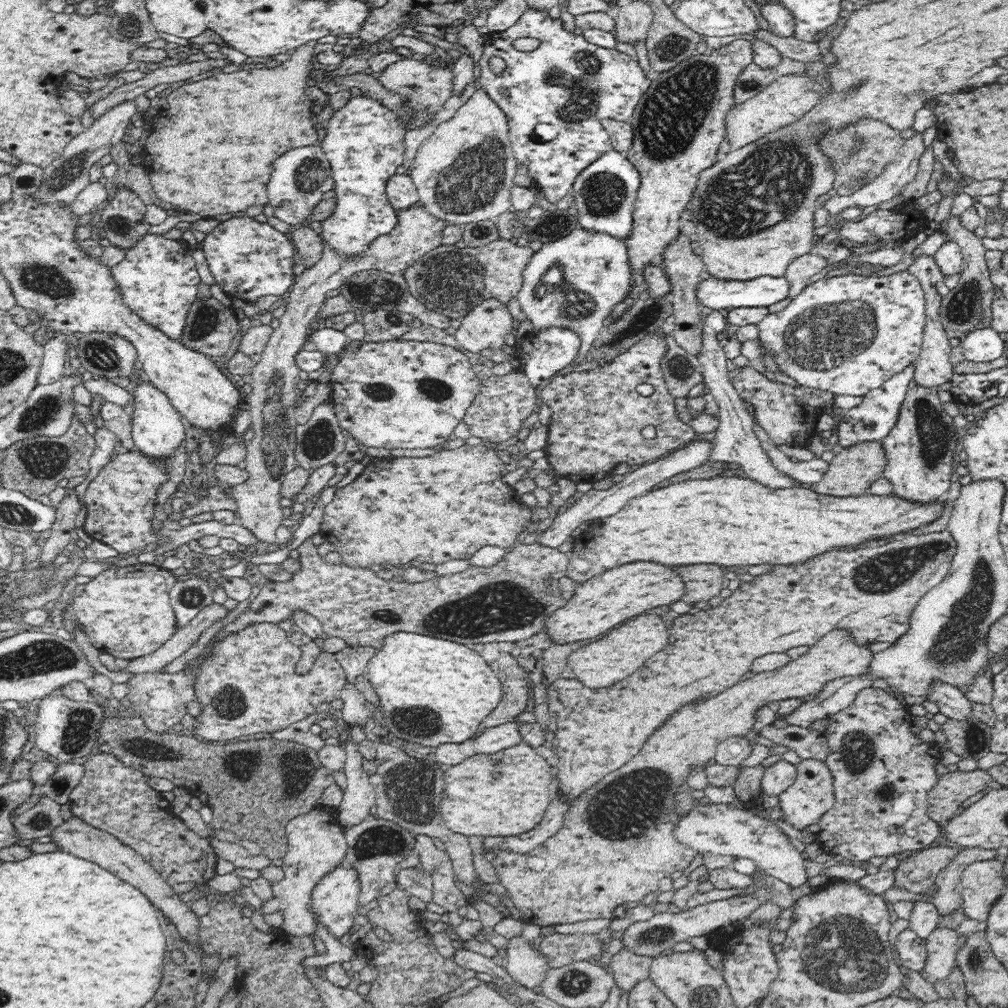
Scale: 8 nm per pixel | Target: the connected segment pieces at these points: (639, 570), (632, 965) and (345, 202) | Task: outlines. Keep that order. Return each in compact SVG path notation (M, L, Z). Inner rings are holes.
M650 562L624 564L588 582L578 583L574 596L547 618L545 632L558 644L577 645L580 640L608 633L624 620L638 616L650 608L678 602L682 596L684 582L676 570Z
M623 948L616 953L609 963L612 969L611 976L615 981L616 987L622 993L629 994L636 984L642 980L649 979L649 967L652 958L638 956Z
M351 96L344 107L333 112L327 125L327 136L319 142L331 166L337 205L334 213L321 222L322 237L338 254L354 256L368 248L378 236L389 234L396 226L395 208L386 198L386 182L396 174L396 168L402 166L404 160L405 127L398 120L392 109L385 107L380 101L371 97Z

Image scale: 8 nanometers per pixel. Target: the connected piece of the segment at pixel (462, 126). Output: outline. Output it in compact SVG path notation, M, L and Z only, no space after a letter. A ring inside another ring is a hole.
M481 89L474 92L451 119L440 123L433 134L423 141L415 155L409 177L418 191L419 205L436 218L461 226L496 220L500 214L512 211L511 188L518 169L519 162L515 159L508 136L506 115Z

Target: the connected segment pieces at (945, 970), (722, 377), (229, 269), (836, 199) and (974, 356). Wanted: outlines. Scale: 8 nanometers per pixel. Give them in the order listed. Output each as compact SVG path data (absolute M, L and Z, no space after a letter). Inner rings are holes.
M934 929L926 942L926 964L919 974L932 985L944 982L954 970L959 950L957 932L952 929Z
M706 330L702 338L702 350L698 353L697 357L703 366L703 380L706 386L705 392L712 394L719 406L718 419L720 426L716 429L716 438L713 440L714 449L712 449L710 459L728 464L736 463L740 466L739 472L745 478L756 480L762 486L768 486L772 490L796 486L796 482L790 476L786 476L786 474L783 474L773 466L771 459L761 448L761 443L753 432L753 427L756 422L752 413L747 409L744 402L742 402L742 398L740 398L738 391L734 389L730 382L730 377L728 377L729 371L726 368L728 358L724 355L723 347L718 343L716 333Z
M247 214L221 222L210 232L204 242L201 243L207 260L208 269L213 276L214 284L225 292L230 298L240 298L247 303L255 304L257 298L263 296L285 297L295 278L292 273L296 254L294 245L284 234L281 234L268 223L260 223Z
M916 131L912 138L905 140L900 156L894 162L887 165L883 172L880 173L870 184L867 184L860 190L846 196L832 196L825 202L823 207L830 212L833 220L837 221L838 214L847 208L856 207L863 210L864 208L868 208L868 206L879 206L882 202L886 202L894 198L898 193L901 193L903 187L915 177L916 171L918 170L918 161L924 151L924 140L922 139L922 133L918 133Z
M990 326L970 331L962 340L961 346L965 360L990 362L1005 354L1004 343L1000 338L1000 333Z

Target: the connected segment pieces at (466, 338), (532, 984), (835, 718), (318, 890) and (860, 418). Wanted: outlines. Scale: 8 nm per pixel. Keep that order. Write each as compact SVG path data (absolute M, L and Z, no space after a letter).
M488 299L461 318L456 340L466 353L480 353L488 349L506 349L504 338L514 332L512 315L498 299Z
M527 921L522 924L522 933L515 938L508 939L508 943L502 950L502 968L515 982L514 987L506 987L509 991L516 990L520 984L524 989L538 989L546 980L548 966L546 958L540 954L540 950L533 948L530 943L540 937L541 927Z
M873 687L863 688L848 708L828 718L830 726L823 735L827 738L829 753L824 763L832 773L835 803L817 822L820 832L816 834L816 842L824 852L864 864L888 852L897 856L920 852L938 838L940 824L928 817L927 798L928 791L939 781L934 766L940 758L935 754L934 743L912 735L909 718L907 706L884 689Z
M344 864L335 867L319 880L319 883L311 892L311 910L315 922L324 925L330 935L337 940L348 936L356 928L354 919L361 908L358 902L358 894L360 894L358 873Z
M915 365L907 366L902 372L895 374L880 388L871 390L862 397L862 402L847 410L841 411L841 420L838 427L838 444L842 449L852 448L864 442L881 443L897 424L898 415L907 395L910 381L913 380Z

